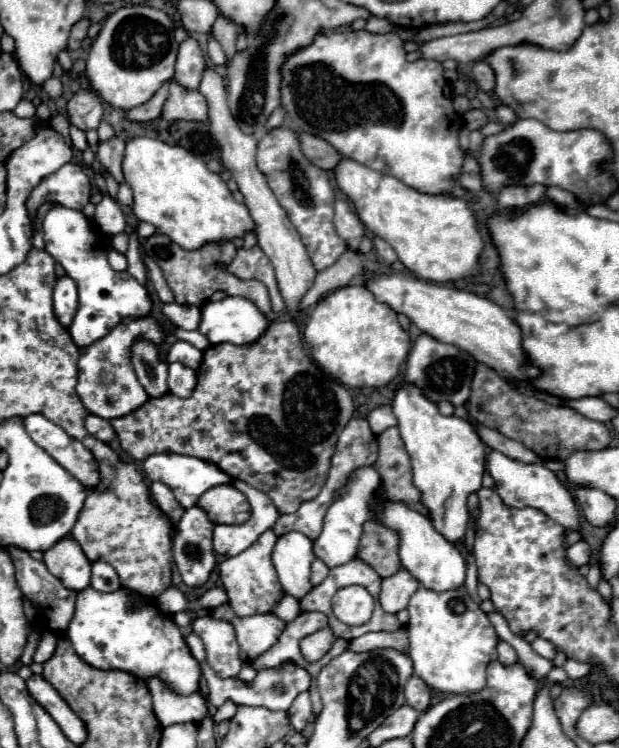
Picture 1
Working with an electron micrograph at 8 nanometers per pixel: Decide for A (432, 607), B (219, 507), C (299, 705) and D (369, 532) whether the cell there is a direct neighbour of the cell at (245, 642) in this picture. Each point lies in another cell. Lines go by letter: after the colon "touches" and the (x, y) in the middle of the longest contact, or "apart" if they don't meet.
A: apart
B: apart
C: apart
D: apart

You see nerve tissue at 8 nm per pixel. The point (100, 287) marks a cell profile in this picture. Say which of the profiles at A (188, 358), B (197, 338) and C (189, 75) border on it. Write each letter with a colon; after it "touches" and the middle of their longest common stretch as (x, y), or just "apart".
A: apart
B: apart
C: apart

